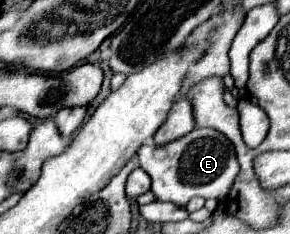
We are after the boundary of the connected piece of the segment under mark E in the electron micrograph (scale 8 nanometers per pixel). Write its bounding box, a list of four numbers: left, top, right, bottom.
[137,128,239,206]

